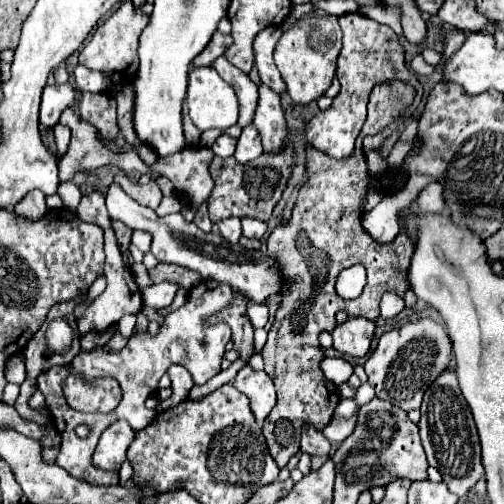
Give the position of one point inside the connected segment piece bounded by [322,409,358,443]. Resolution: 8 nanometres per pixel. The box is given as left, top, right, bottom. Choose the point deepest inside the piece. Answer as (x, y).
(338, 429)

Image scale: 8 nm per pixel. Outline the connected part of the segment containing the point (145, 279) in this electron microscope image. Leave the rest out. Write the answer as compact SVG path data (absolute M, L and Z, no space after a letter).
M144 263L134 265L134 267L132 267L132 273L134 273L134 279L136 279L136 283L138 283L138 287L140 287L140 289L154 285L154 283L152 283L152 279L150 279L150 275L148 275L148 269L144 267Z

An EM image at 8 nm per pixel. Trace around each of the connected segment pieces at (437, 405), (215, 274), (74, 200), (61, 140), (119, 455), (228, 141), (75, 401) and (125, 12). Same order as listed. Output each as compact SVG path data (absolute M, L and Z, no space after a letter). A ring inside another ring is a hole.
M452 371L442 373L426 391L422 401L422 419L418 423L422 429L422 447L426 451L428 463L436 467L444 483L452 493L458 497L464 497L470 487L476 485L480 477L484 477L484 467L480 459L480 439L474 425L474 419L470 415L470 409L466 407L466 401L462 399L456 375Z
M114 183L108 187L108 211L110 211L112 219L120 219L122 223L126 223L126 225L133 230L143 229L144 231L150 231L152 237L154 237L150 251L154 253L154 257L156 257L158 261L182 265L182 267L194 269L194 271L198 271L198 273L202 275L202 259L210 259L210 261L208 261L208 267L206 267L208 277L214 279L214 281L218 281L218 283L228 283L232 289L242 291L242 293L244 293L250 301L254 301L254 303L264 303L268 297L280 295L282 291L288 289L288 281L286 281L286 277L282 275L282 271L280 271L280 267L278 267L278 261L276 261L276 257L274 257L272 253L262 253L260 249L244 249L240 243L230 245L226 239L222 239L220 233L216 233L216 231L204 233L204 231L198 229L194 223L186 221L186 219L182 217L182 213L172 213L172 215L168 215L168 217L158 217L152 209L138 205L132 197L128 197L128 195L126 195L118 185L114 185Z
M74 181L62 183L62 185L58 187L58 195L64 199L64 205L66 205L68 209L72 209L72 211L76 211L76 207L78 207L78 203L80 203L80 199L82 199L82 191L80 191L80 187L78 187Z
M58 123L54 129L54 139L56 139L56 153L62 157L68 149L68 141L70 141L70 129L64 127L62 123Z
M114 421L100 437L100 443L94 451L94 465L108 469L108 471L118 471L120 465L126 459L126 451L130 443L134 441L136 431L126 423L126 421Z
M224 133L224 135L220 135L220 137L214 141L212 151L214 151L214 155L218 155L218 157L232 157L234 151L236 151L236 139L232 139L230 135Z
M68 375L62 383L66 403L84 413L108 413L116 409L122 399L122 391L116 379L92 379L84 381L76 375Z
M124 1L112 15L108 21L104 21L104 25L100 25L92 39L84 45L84 49L80 51L78 61L92 69L92 71L102 71L104 75L116 79L122 77L128 69L130 69L130 81L134 79L134 73L138 71L138 37L142 33L142 29L148 25L148 15L142 13L142 9L134 7L132 1Z

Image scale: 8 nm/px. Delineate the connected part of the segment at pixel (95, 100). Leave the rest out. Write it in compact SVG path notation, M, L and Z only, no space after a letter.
M82 93L80 117L94 125L106 139L116 139L116 99L108 93Z

